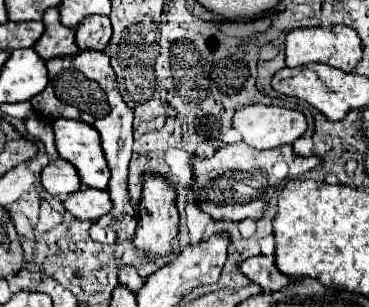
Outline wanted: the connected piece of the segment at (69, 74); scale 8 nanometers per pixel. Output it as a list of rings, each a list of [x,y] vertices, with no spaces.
[[[87,50],[75,56],[65,58],[51,58],[47,62],[49,70],[49,84],[47,88],[31,98],[33,110],[47,120],[57,118],[77,118],[91,124],[101,134],[101,146],[111,170],[109,180],[109,196],[113,202],[113,210],[93,222],[89,234],[93,240],[103,244],[119,244],[131,240],[137,226],[137,212],[129,202],[129,188],[127,188],[127,174],[129,174],[129,160],[131,160],[131,144],[133,144],[133,112],[123,102],[115,72],[109,64],[105,52]]]

